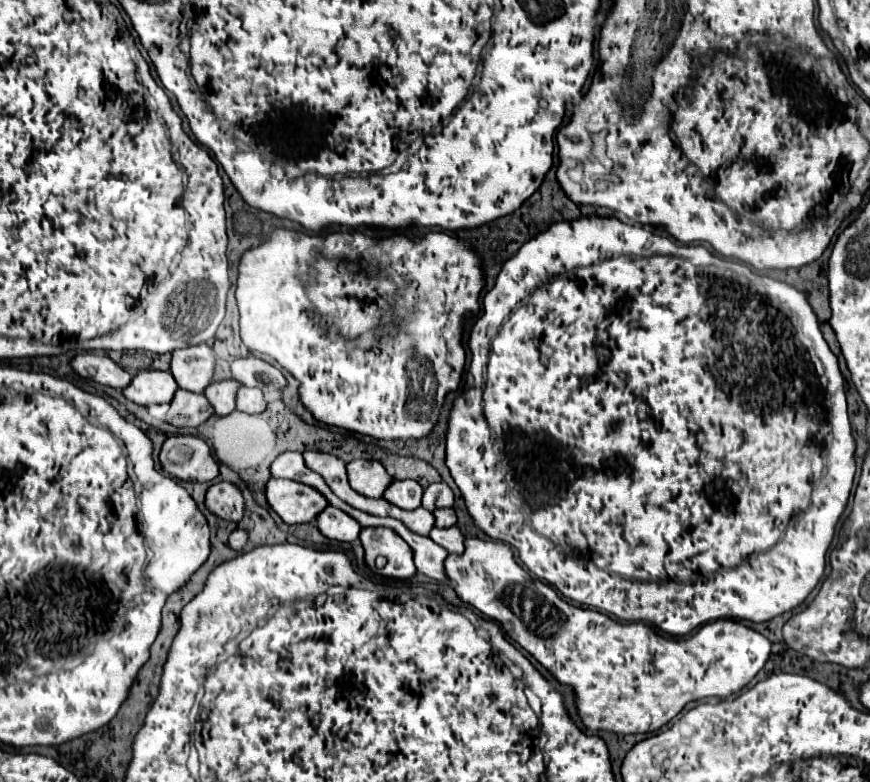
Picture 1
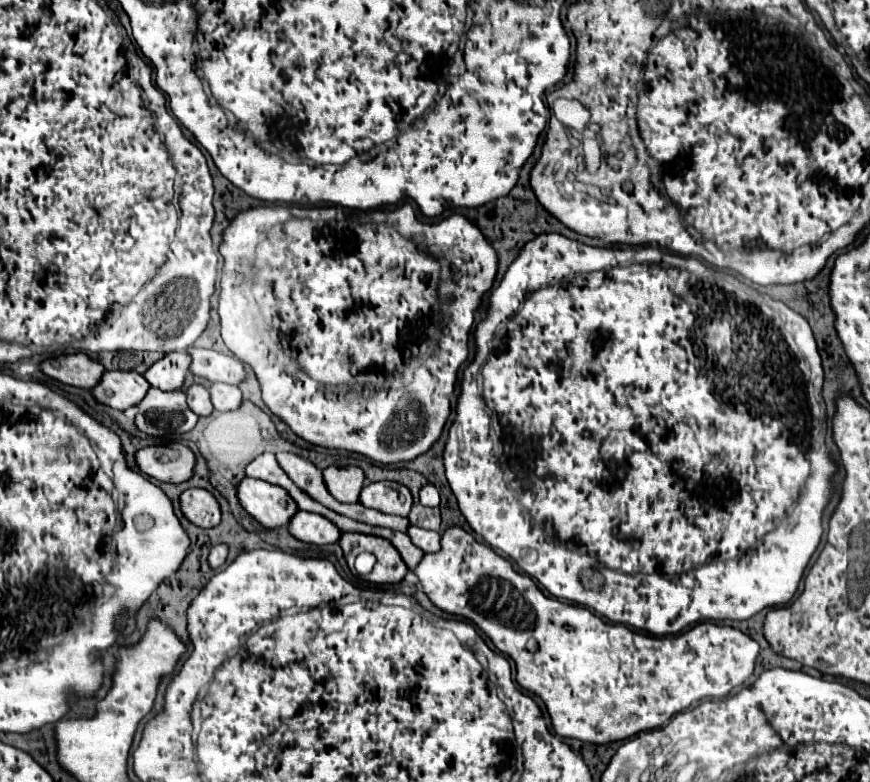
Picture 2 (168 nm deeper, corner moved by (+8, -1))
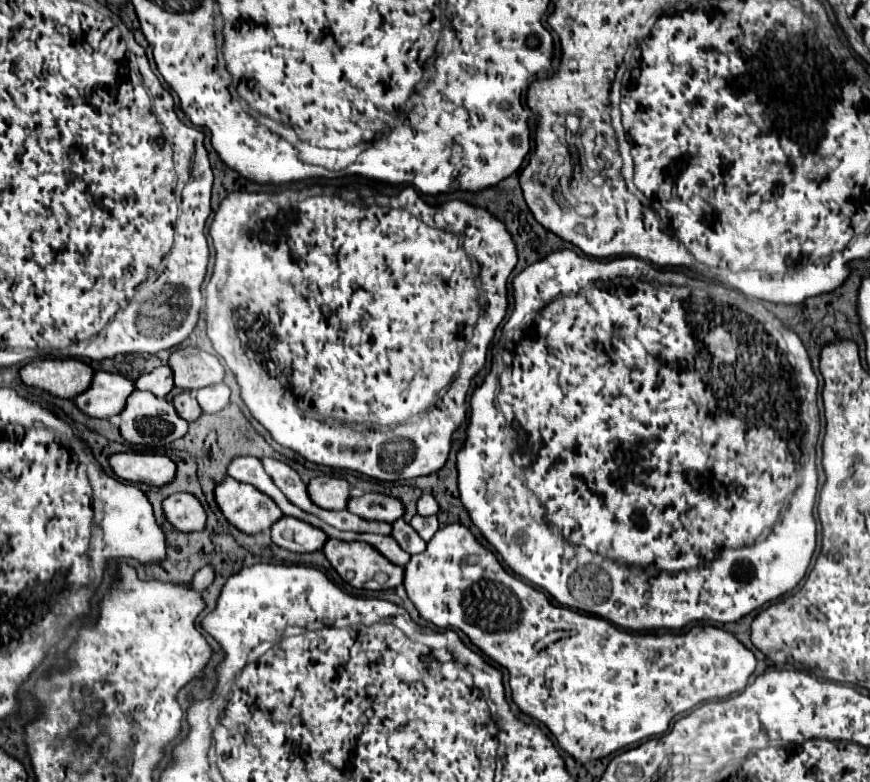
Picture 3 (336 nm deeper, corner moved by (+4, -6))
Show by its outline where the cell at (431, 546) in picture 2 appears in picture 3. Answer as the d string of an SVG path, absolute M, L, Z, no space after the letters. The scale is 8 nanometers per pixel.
M396 519L392 523L392 533L390 533L396 543L410 555L416 555L416 553L422 553L426 549L426 541L420 539L420 535L404 521L404 519Z

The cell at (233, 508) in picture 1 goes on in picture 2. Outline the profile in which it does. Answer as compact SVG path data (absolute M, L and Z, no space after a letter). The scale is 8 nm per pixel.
M188 488L180 496L182 514L200 528L214 528L222 522L220 504L212 492L204 488Z

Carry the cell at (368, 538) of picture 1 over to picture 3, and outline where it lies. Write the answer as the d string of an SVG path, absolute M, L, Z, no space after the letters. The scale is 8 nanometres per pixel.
M328 539L322 551L330 561L330 565L336 569L336 573L356 589L376 591L376 589L394 589L402 585L402 567L390 563L384 555L378 555L378 551L374 551L374 547L370 547L368 543L346 543L346 541Z

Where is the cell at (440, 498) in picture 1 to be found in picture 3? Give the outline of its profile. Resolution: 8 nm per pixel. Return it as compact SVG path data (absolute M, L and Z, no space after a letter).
M422 493L418 503L416 503L416 509L418 509L418 515L422 515L422 517L436 515L438 513L438 503L430 493Z

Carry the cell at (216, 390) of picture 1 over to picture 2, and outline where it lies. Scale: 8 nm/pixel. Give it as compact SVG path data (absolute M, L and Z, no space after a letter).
M194 384L194 386L190 386L190 388L186 390L186 394L188 394L188 404L190 404L190 408L192 408L198 416L208 416L208 414L214 412L214 406L212 406L212 402L210 402L210 392L208 392L208 388L204 388L204 386L200 386L200 384Z

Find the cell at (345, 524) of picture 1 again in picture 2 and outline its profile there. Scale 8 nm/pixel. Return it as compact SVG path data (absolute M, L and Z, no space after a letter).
M298 512L290 520L290 532L294 538L310 544L334 544L340 540L342 532L334 522L328 518L322 518L320 514L310 514L310 512Z

